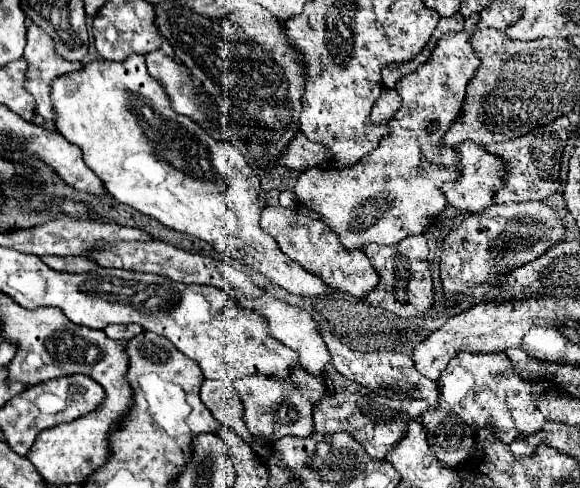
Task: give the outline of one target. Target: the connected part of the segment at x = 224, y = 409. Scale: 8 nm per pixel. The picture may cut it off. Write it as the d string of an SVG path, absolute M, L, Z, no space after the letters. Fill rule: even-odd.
M205 380L201 386L201 400L221 424L231 426L239 436L251 442L247 424L243 420L243 402L233 390L233 384L223 380Z

